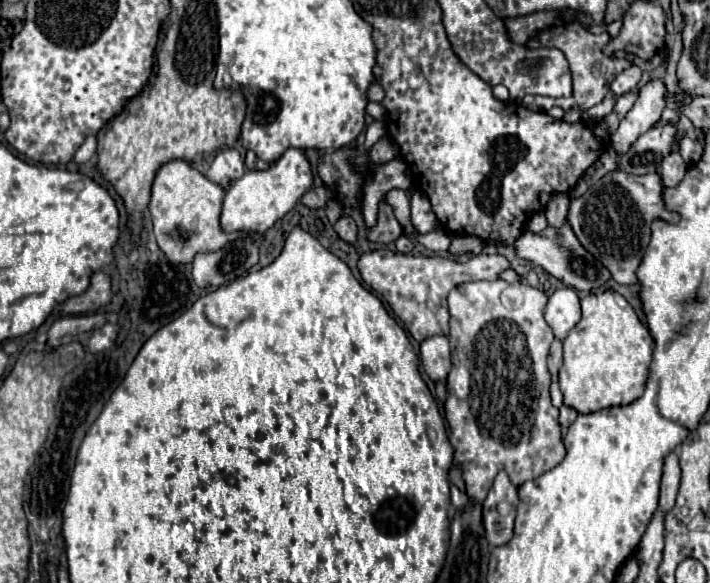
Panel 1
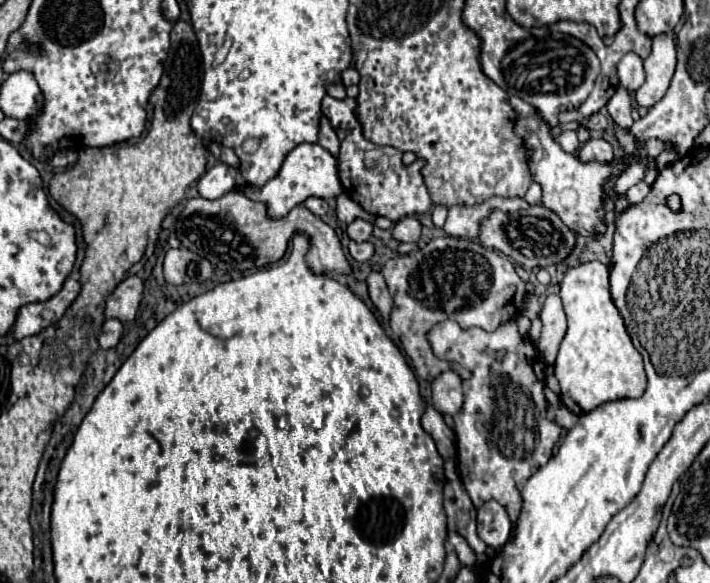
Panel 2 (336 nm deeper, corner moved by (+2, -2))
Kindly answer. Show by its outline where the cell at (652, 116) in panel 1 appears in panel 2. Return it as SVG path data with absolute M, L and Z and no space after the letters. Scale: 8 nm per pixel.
M660 34L652 38L652 52L644 60L646 82L636 90L638 106L654 106L668 90L676 68L676 44L670 36Z

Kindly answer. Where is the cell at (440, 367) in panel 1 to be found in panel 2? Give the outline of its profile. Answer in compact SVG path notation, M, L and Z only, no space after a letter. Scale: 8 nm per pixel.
M444 372L432 382L432 404L440 414L450 416L462 408L462 380L456 372Z

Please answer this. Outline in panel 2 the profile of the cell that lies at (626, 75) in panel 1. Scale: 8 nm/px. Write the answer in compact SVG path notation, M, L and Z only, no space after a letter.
M628 52L618 64L618 78L620 78L620 86L624 86L630 92L636 92L644 84L642 58L634 52Z

